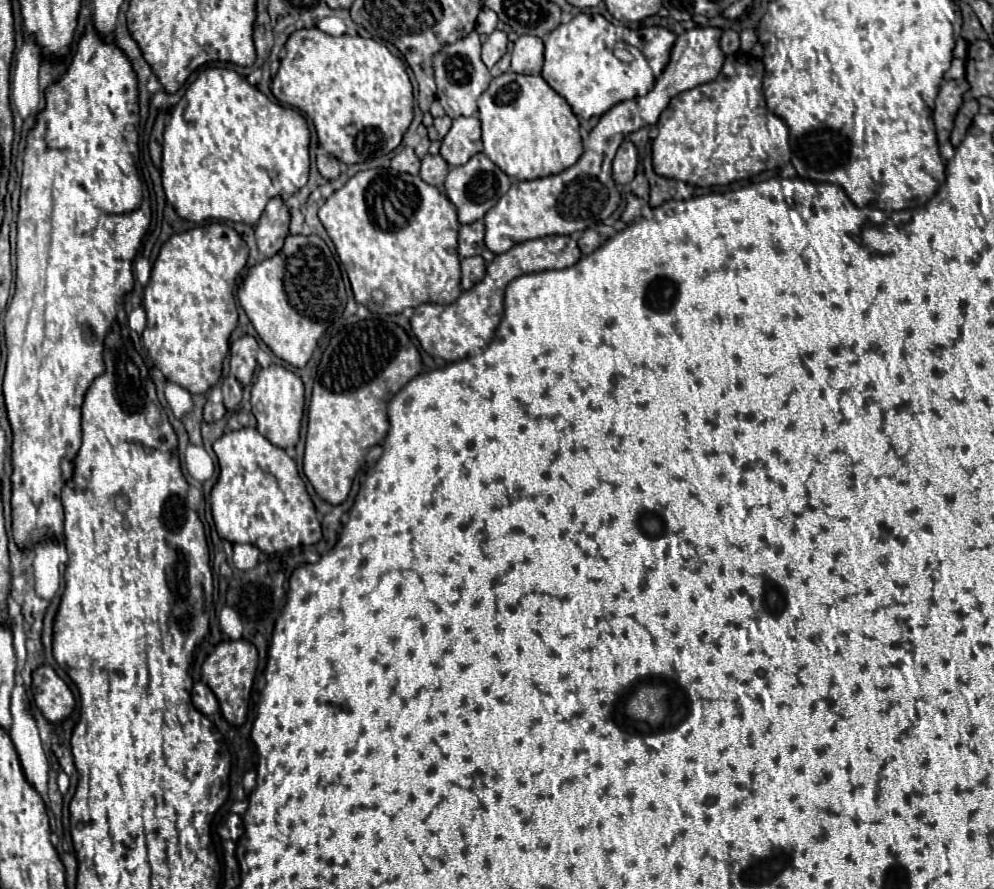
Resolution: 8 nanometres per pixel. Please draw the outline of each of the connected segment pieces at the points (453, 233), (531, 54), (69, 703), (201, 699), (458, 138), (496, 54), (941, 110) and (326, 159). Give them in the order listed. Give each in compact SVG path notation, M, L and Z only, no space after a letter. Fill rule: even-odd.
M392 168L358 172L324 202L318 218L346 268L356 302L364 304L370 312L400 314L404 308L416 308L424 302L452 304L460 296L460 222L456 218L456 208L438 188L426 184L420 176L396 172Z
M520 36L512 50L512 72L540 74L544 64L544 44L538 36Z
M42 664L32 672L32 696L44 718L50 722L64 720L76 704L66 682L48 664Z
M196 682L196 684L194 684L192 702L194 702L194 706L196 706L202 714L206 714L206 716L218 712L218 708L220 708L214 692L212 692L206 684L202 684L202 682Z
M458 116L452 122L450 132L444 136L440 154L454 168L466 164L474 154L482 152L480 120L476 116Z
M494 30L488 40L484 42L482 46L482 62L492 68L504 54L506 54L506 44L508 44L508 38L506 38L506 32L502 30Z
M946 80L940 88L940 94L936 98L936 110L934 110L934 122L938 132L938 142L948 142L948 136L954 126L954 116L962 104L962 96L968 92L970 84L966 80Z
M318 154L316 156L316 164L318 164L318 172L326 178L326 180L334 180L340 176L340 162L332 156L326 154Z

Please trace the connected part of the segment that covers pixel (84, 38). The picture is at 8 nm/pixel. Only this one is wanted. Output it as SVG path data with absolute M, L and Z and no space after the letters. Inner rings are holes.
M90 22L78 40L70 66L66 68L66 72L62 74L58 82L50 84L44 90L44 96L46 96L46 108L36 114L36 124L28 132L28 138L26 138L24 166L22 166L22 194L20 194L20 210L18 210L18 240L16 240L16 256L18 256L16 292L4 318L4 336L6 336L6 348L8 348L8 362L6 362L6 374L4 374L4 398L6 398L8 420L12 426L12 466L14 466L12 532L20 548L36 544L36 532L56 532L56 536L60 536L62 540L64 512L62 512L60 492L66 480L72 478L72 460L80 448L80 438L82 438L80 408L84 402L84 392L88 390L88 384L92 384L92 380L100 376L100 372L104 372L104 362L100 360L100 352L104 348L104 336L108 334L108 328L116 320L116 304L134 286L132 260L150 224L150 200L148 200L148 192L144 190L144 182L138 176L138 126L140 126L138 112L140 108L138 108L138 80L136 80L136 72L132 70L130 58L114 42L106 42L100 36L100 32L94 28L94 24Z

